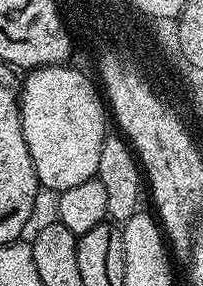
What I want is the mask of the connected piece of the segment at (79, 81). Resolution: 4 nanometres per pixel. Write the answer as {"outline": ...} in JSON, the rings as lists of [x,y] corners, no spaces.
{"outline":[[[69,63],[44,65],[41,69],[32,70],[19,89],[23,139],[27,139],[27,151],[31,155],[35,175],[44,188],[46,185],[57,193],[67,191],[67,187],[87,183],[87,179],[97,175],[99,151],[107,136],[107,109],[98,86],[93,86],[71,66]]]}

